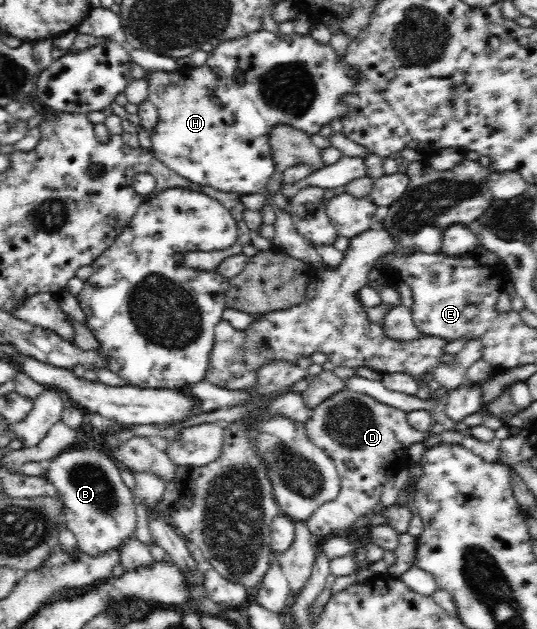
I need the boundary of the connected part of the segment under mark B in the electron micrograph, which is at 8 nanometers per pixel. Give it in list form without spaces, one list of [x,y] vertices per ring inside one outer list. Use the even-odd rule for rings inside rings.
[[[71,448],[49,460],[48,480],[57,488],[64,501],[65,523],[74,534],[79,551],[97,557],[121,547],[131,539],[135,531],[135,503],[133,495],[119,474],[121,467],[105,450]]]

